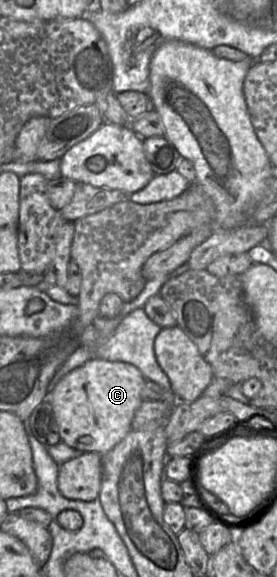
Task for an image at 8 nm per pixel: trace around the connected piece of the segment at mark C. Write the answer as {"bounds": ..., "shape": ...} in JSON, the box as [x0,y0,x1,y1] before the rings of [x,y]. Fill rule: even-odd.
{"bounds":[45,358,145,455],"shape":[[[99,358],[66,374],[45,399],[53,408],[61,441],[83,453],[104,455],[112,450],[131,431],[133,417],[143,402],[141,391],[145,381],[134,365]]]}

